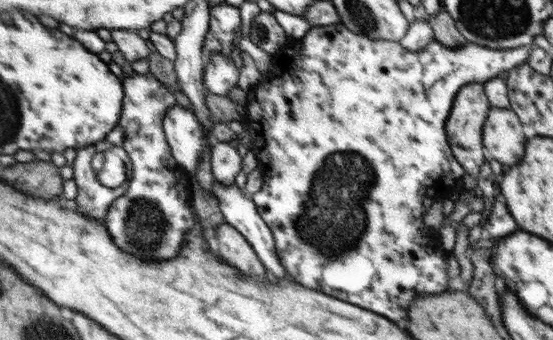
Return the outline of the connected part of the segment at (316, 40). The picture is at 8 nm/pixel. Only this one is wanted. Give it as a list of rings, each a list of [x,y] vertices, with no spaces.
[[[338,22],[338,24],[332,24],[332,26],[312,27],[310,30],[308,30],[308,32],[306,32],[306,34],[302,35],[302,38],[290,37],[280,48],[278,48],[270,60],[270,68],[268,68],[266,71],[267,77],[261,78],[256,86],[254,86],[252,89],[254,92],[254,102],[256,102],[256,106],[258,106],[258,110],[260,110],[260,117],[258,120],[251,120],[248,126],[244,125],[244,130],[246,130],[250,136],[250,147],[254,151],[254,154],[257,158],[256,168],[262,174],[262,185],[260,185],[258,191],[256,191],[254,194],[251,194],[250,200],[252,200],[254,203],[258,216],[261,216],[264,224],[267,225],[269,229],[271,229],[271,235],[274,237],[275,248],[279,255],[279,261],[281,262],[281,265],[283,265],[284,270],[286,270],[288,278],[292,279],[293,281],[296,280],[296,282],[298,282],[298,284],[302,284],[304,288],[312,288],[312,290],[316,290],[316,292],[324,292],[326,296],[330,294],[330,296],[336,296],[336,298],[340,298],[340,300],[348,300],[350,304],[360,304],[360,308],[368,308],[370,312],[376,312],[376,314],[380,314],[380,316],[388,316],[388,320],[396,322],[406,322],[404,318],[408,318],[408,307],[411,306],[412,299],[416,299],[418,295],[430,295],[446,290],[446,284],[448,284],[446,262],[444,262],[444,258],[446,258],[446,252],[442,252],[442,248],[440,248],[438,240],[430,240],[430,232],[428,232],[428,230],[426,230],[426,226],[422,224],[422,216],[424,216],[422,199],[424,199],[424,197],[438,197],[438,191],[442,187],[459,186],[462,174],[464,173],[462,166],[460,166],[460,164],[454,160],[454,156],[452,156],[452,152],[450,152],[450,146],[448,146],[448,142],[446,142],[444,121],[446,120],[446,117],[448,117],[448,112],[450,112],[450,107],[452,107],[451,104],[454,100],[453,96],[456,95],[456,90],[458,90],[458,88],[461,86],[466,86],[466,84],[472,84],[474,82],[485,83],[487,80],[498,76],[500,71],[508,72],[510,69],[512,69],[512,67],[526,63],[526,57],[528,57],[532,46],[533,44],[530,44],[530,46],[512,49],[495,50],[491,48],[484,48],[478,44],[466,42],[466,44],[462,46],[458,46],[456,48],[448,48],[446,45],[440,44],[438,41],[430,41],[430,43],[426,44],[424,48],[418,50],[417,52],[405,52],[403,50],[404,48],[398,44],[398,41],[392,42],[392,40],[370,40],[370,38],[366,36],[358,36],[358,34],[346,28],[344,24]]]

